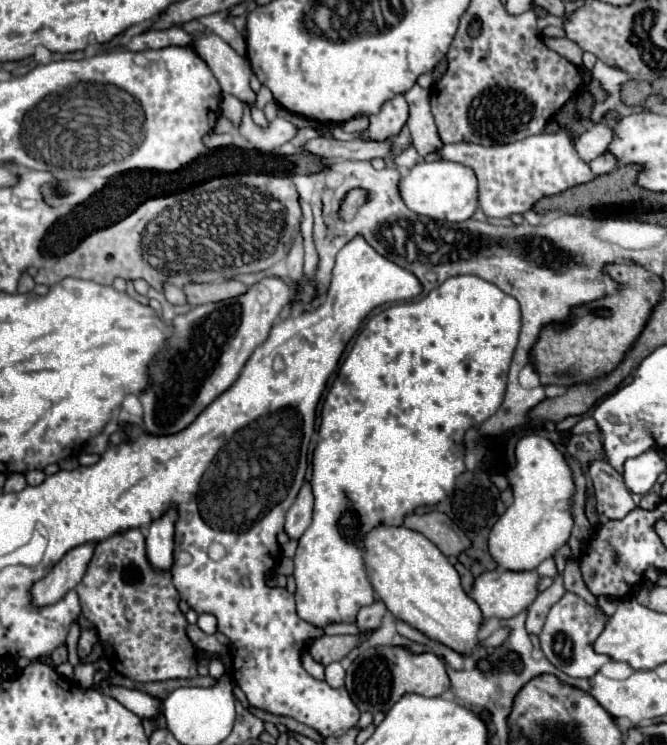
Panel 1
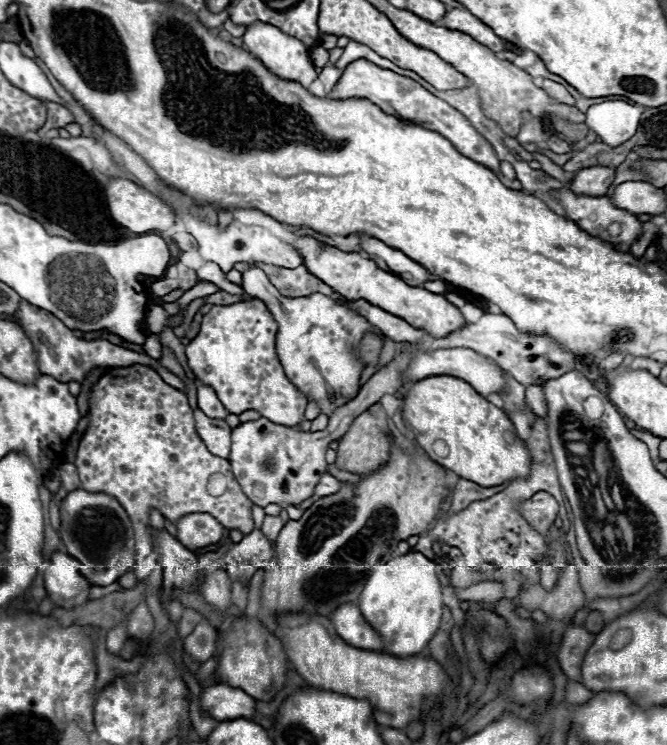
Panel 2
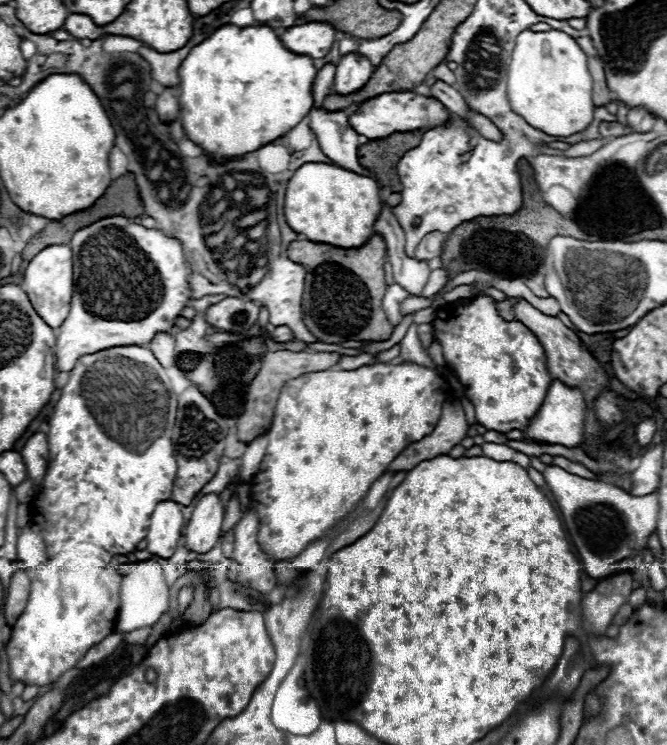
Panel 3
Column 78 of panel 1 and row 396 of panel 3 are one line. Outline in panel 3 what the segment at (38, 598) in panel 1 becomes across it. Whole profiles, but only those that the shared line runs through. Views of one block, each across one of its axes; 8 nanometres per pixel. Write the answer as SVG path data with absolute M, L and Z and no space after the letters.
M552 382L540 410L536 412L536 416L532 418L532 422L528 424L528 428L522 434L526 440L536 440L536 442L544 442L544 444L562 444L566 448L578 446L582 442L584 408L586 408L586 404L584 404L580 390L568 388L562 382Z

